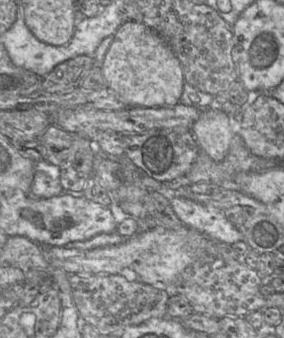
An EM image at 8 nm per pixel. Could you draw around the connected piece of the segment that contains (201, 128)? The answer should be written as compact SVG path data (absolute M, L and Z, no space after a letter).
M218 108L201 109L192 133L201 149L215 162L221 162L229 152L230 143L236 132L235 121Z

